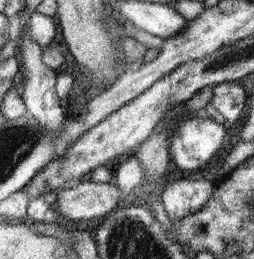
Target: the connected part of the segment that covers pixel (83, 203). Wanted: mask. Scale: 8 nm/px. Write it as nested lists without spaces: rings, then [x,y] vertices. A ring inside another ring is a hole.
[[[84,181],[76,188],[58,191],[60,210],[66,220],[90,220],[107,216],[122,205],[124,195],[117,184]]]

